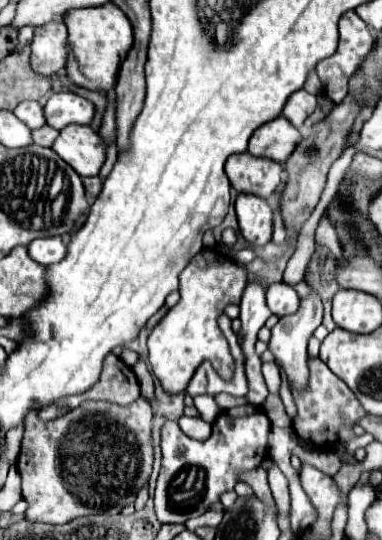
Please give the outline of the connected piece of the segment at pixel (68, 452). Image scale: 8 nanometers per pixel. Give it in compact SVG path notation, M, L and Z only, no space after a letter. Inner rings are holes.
M139 396L129 406L87 400L81 406L49 422L43 422L37 412L29 412L25 416L25 434L17 458L17 470L23 480L23 500L29 504L23 514L25 520L43 524L67 524L79 516L119 514L123 506L133 504L137 492L147 484L151 476L151 420L153 408L143 396Z

